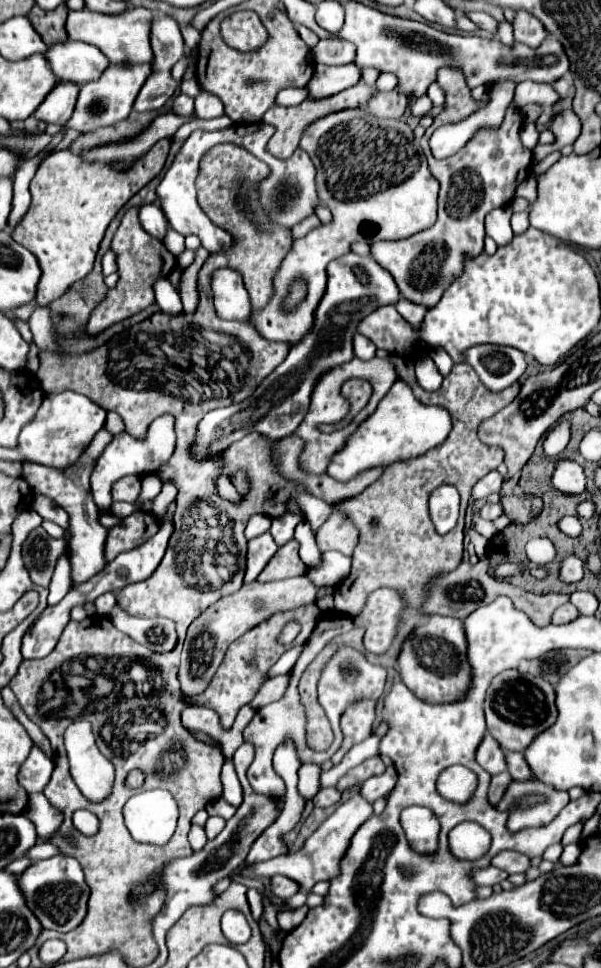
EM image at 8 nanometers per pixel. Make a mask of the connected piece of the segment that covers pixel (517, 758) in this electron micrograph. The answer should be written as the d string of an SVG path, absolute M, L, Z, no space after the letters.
M506 752L506 766L508 766L510 776L516 780L526 780L532 776L532 772L526 766L526 760L520 752Z

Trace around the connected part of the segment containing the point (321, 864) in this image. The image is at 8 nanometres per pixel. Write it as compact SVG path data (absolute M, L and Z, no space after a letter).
M358 794L354 798L350 798L348 802L344 802L342 806L336 808L336 812L332 816L328 816L318 830L304 842L304 846L294 852L294 854L284 854L278 858L272 858L268 862L260 862L260 864L252 864L244 870L244 876L248 878L260 878L260 876L274 876L274 874L282 874L288 876L292 880L296 880L300 884L302 890L310 890L316 882L330 882L332 878L338 876L340 870L340 862L348 850L350 838L356 834L358 826L362 826L362 822L366 822L366 818L372 816L372 804L368 804L366 800L362 800Z

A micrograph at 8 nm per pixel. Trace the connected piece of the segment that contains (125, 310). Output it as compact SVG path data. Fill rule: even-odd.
M134 206L124 214L122 224L120 224L120 228L118 228L118 232L112 240L110 248L116 254L120 280L118 280L114 290L108 290L106 298L102 298L102 302L92 312L90 322L88 322L90 334L98 334L98 332L110 328L112 324L116 324L120 320L126 320L126 318L130 318L130 316L134 316L134 314L138 314L138 312L156 304L152 284L158 276L164 276L162 274L162 268L164 268L162 248L164 248L164 244L156 238L150 238L150 234L146 234L142 230L142 224L138 222L138 212L140 212L140 206Z

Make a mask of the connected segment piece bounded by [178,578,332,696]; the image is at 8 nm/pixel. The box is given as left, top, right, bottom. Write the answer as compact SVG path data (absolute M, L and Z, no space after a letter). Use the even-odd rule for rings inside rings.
M286 578L286 580L266 582L266 584L254 580L250 584L244 584L236 594L224 596L218 602L214 602L212 606L208 606L190 624L190 630L186 632L186 640L184 640L184 648L182 648L182 664L180 664L180 672L178 672L182 692L186 696L194 696L194 694L202 692L210 684L216 668L222 664L222 658L224 658L228 646L238 636L242 636L244 632L248 632L262 620L270 618L272 614L314 602L314 598L318 600L318 596L322 596L322 592L328 596L330 590L332 590L332 586L326 586L326 588L320 588L316 594L316 588L308 582L308 578Z

